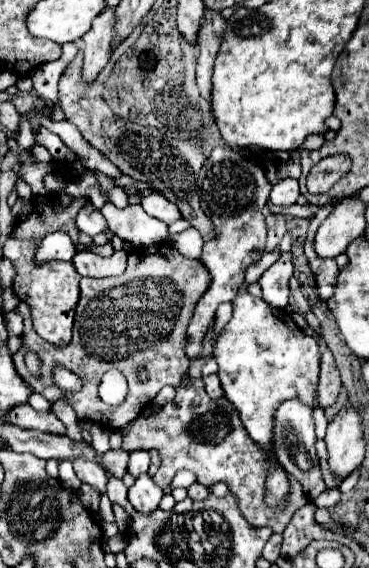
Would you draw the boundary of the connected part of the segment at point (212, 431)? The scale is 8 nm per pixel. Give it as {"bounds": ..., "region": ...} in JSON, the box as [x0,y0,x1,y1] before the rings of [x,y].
{"bounds":[123,379,309,533],"region":[[[189,379],[189,383],[177,387],[177,395],[173,401],[163,405],[151,417],[137,417],[125,429],[123,435],[123,449],[125,451],[139,451],[139,449],[155,449],[159,453],[159,471],[153,477],[159,487],[169,487],[171,479],[177,471],[189,469],[197,475],[199,483],[211,487],[223,481],[231,495],[237,499],[241,515],[253,527],[271,527],[275,533],[283,533],[283,529],[293,519],[295,511],[309,503],[301,483],[289,475],[289,499],[285,507],[271,509],[265,503],[265,479],[269,475],[269,455],[253,443],[249,433],[245,431],[237,409],[229,403],[227,397],[211,399],[205,393],[201,379]]]}

